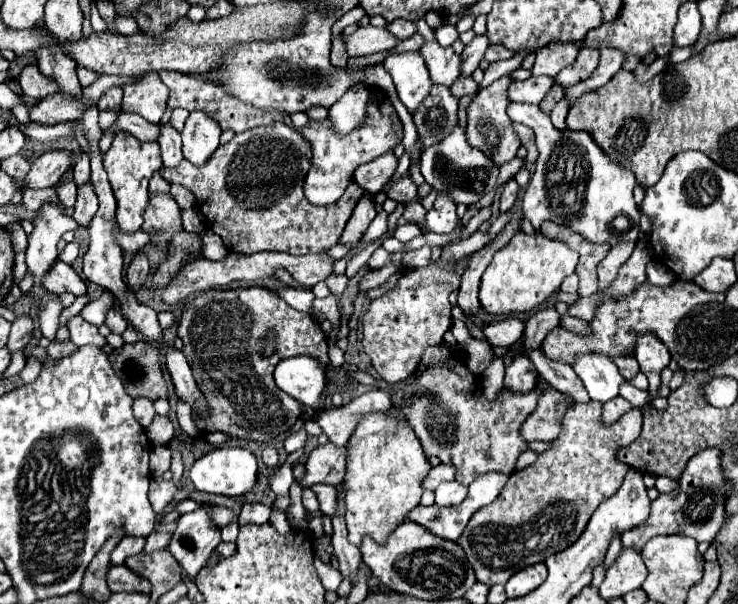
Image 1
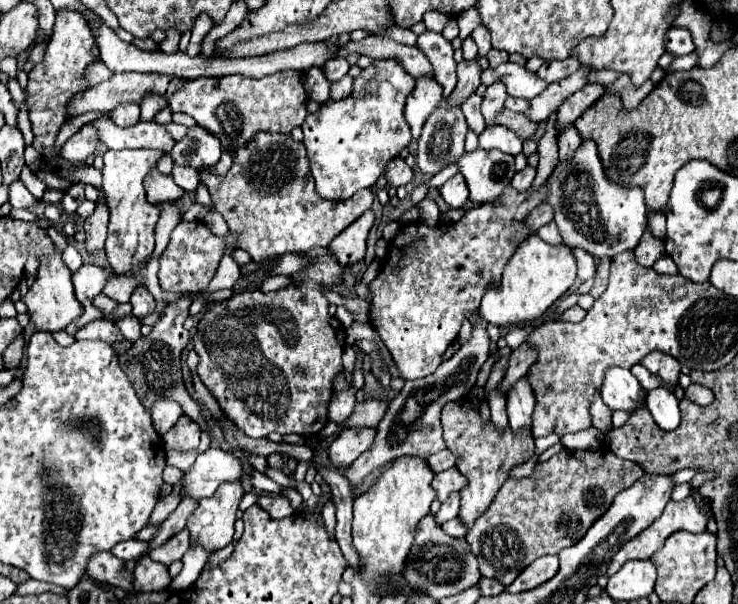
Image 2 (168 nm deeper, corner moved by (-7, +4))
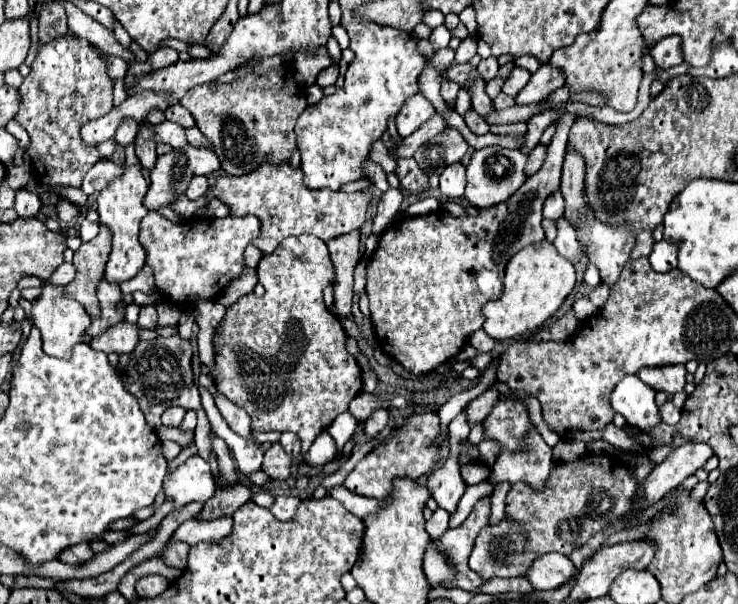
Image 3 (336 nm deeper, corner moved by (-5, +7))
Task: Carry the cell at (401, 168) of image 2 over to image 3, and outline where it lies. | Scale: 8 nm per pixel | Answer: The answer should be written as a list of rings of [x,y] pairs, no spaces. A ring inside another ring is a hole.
[[[415,158],[397,160],[397,176],[401,180],[401,186],[411,194],[421,194],[429,190],[429,176],[419,168]]]

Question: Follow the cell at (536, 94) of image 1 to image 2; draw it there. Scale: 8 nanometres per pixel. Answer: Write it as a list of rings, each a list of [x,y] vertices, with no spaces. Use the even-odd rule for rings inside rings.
[[[503,63],[497,69],[485,69],[481,73],[481,82],[485,85],[491,85],[495,81],[505,83],[507,93],[511,97],[523,97],[523,99],[533,99],[539,93],[543,93],[547,89],[547,81],[543,81],[541,77],[537,77],[537,73],[527,71],[521,65],[515,63]]]

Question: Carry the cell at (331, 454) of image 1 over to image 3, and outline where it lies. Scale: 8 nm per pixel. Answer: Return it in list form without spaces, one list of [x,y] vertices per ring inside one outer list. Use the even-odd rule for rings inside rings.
[[[377,410],[373,412],[373,416],[363,424],[363,430],[365,430],[365,436],[367,438],[375,438],[389,422],[389,412],[387,410]]]

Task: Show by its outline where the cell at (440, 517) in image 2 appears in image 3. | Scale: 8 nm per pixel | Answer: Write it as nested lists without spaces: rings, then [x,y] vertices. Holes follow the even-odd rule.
[[[437,508],[435,512],[433,512],[433,516],[431,516],[431,520],[427,522],[427,534],[431,536],[431,538],[441,538],[445,532],[447,532],[447,522],[449,522],[449,514],[443,510],[443,508]]]

